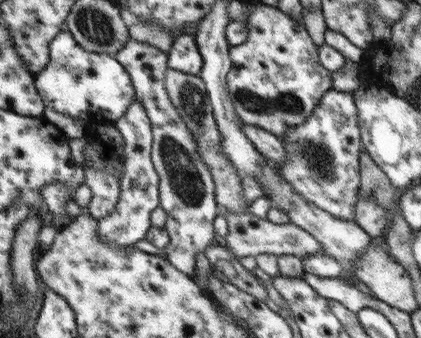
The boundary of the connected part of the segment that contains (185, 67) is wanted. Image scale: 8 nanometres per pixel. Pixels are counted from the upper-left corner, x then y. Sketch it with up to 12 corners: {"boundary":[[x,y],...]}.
{"boundary":[[191,34],[167,54],[170,69],[198,76],[203,55]]}

